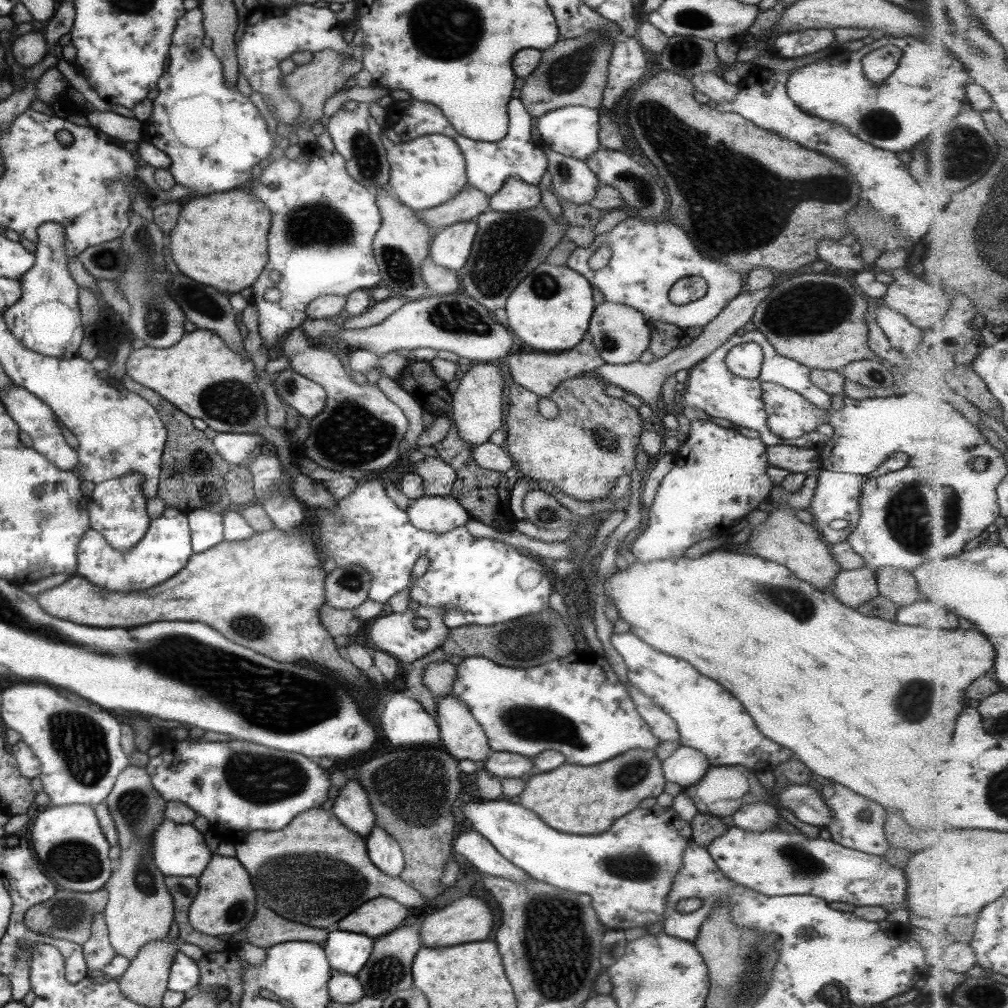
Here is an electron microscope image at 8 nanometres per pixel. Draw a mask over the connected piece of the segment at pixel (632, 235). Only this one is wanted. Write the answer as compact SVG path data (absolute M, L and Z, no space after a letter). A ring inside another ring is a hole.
M630 215L619 224L615 224L609 232L594 236L593 240L585 248L575 246L565 260L565 266L585 277L591 286L595 286L601 292L603 300L611 303L623 303L628 307L633 307L636 311L643 314L643 319L647 322L661 320L663 323L675 324L675 326L685 331L690 326L701 326L703 328L711 319L714 319L723 310L727 302L742 292L744 280L743 274L731 272L727 268L727 264L721 264L717 260L701 256L693 248L694 244L687 238L687 232L683 232L683 228L679 228L679 226L675 226L669 221L659 221L657 219L641 220L639 216ZM603 242L607 242L610 246L609 262L599 266L590 265L588 262L589 256L597 248L601 247ZM693 275L701 276L706 282L705 294L701 298L697 298L697 300L687 304L681 304L681 306L671 304L668 298L669 288L679 278Z

